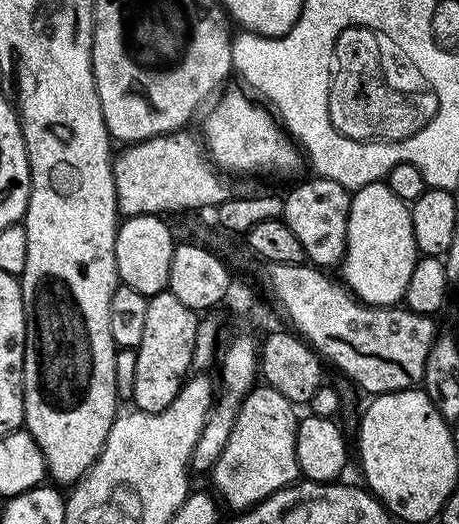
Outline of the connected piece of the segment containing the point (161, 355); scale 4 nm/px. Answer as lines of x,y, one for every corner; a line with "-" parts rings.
170,290
149,296
144,337
136,349
136,385
132,403
137,410
156,413
172,405
190,371
198,321
199,316
188,309
188,305
180,302

